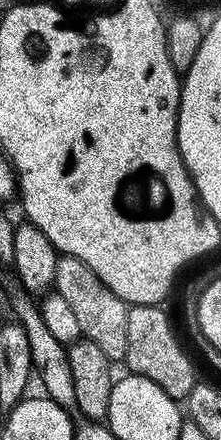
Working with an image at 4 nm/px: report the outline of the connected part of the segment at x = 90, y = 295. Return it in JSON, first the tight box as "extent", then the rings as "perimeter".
{"extent":[53,254,130,364],"perimeter":[[[63,254],[56,264],[56,280],[53,289],[72,307],[72,313],[80,324],[80,332],[83,338],[92,340],[104,351],[104,356],[110,358],[111,363],[118,364],[123,361],[128,352],[128,312],[130,306],[84,260],[76,260],[70,254]]]}

